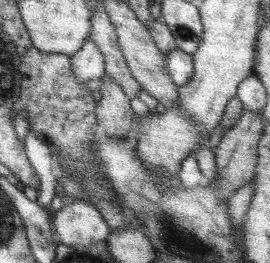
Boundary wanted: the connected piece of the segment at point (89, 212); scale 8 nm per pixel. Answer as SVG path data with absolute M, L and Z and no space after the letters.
M76 200L64 204L58 212L52 214L51 224L53 225L53 230L57 235L58 241L66 246L72 246L74 244L88 246L90 240L104 241L112 232L108 221L105 220L104 213L84 200Z

